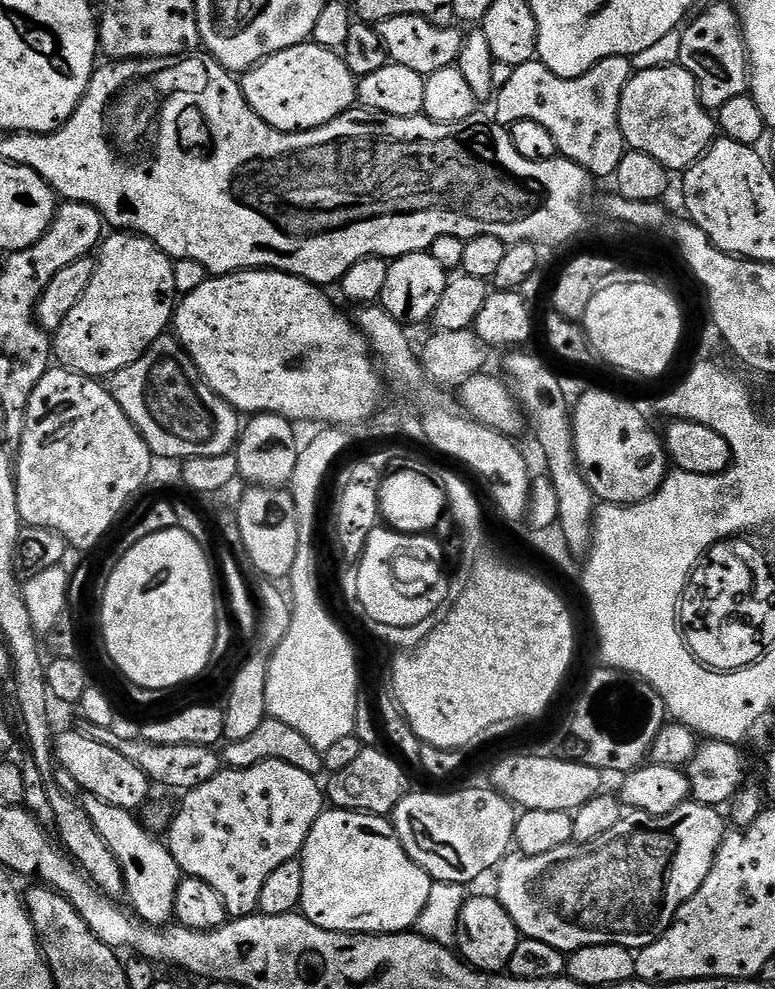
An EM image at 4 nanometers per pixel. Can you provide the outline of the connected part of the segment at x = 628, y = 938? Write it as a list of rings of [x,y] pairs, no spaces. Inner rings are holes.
[[[695,802],[680,804],[676,809],[661,816],[651,816],[650,813],[633,811],[631,814],[624,815],[617,824],[612,825],[610,834],[603,837],[602,842],[596,842],[591,846],[585,847],[583,850],[580,850],[577,856],[572,856],[569,860],[569,849],[567,847],[550,850],[550,854],[538,854],[537,856],[509,854],[498,865],[500,877],[496,880],[494,895],[506,910],[506,914],[510,914],[510,918],[520,932],[521,937],[537,940],[538,942],[546,942],[562,953],[571,954],[586,946],[602,946],[603,944],[626,946],[633,950],[645,948],[654,943],[671,926],[672,920],[676,916],[676,911],[706,882],[706,874],[710,874],[710,870],[714,866],[714,858],[720,849],[720,843],[723,842],[726,835],[725,817],[723,815],[720,817],[716,812],[719,811],[711,804],[697,804]]]

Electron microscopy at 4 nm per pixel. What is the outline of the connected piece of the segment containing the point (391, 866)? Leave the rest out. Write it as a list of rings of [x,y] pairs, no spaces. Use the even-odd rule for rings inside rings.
[[[332,808],[321,812],[298,857],[302,866],[299,911],[331,932],[407,932],[430,898],[433,879],[406,854],[391,819]]]

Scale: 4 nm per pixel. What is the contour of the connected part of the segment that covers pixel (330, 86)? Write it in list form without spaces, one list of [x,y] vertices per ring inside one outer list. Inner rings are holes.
[[[305,42],[268,56],[261,64],[248,69],[240,80],[240,88],[244,91],[245,102],[255,110],[258,118],[265,120],[271,128],[277,128],[279,132],[305,132],[338,118],[353,107],[357,103],[357,83],[357,77],[352,75],[339,51]]]

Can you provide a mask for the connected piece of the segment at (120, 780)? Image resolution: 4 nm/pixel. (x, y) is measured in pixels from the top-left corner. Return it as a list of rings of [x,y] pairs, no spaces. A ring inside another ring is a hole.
[[[87,731],[64,732],[61,736],[59,733],[54,740],[54,759],[62,771],[74,778],[81,793],[96,796],[102,802],[110,802],[110,806],[118,806],[127,812],[136,812],[149,803],[148,776],[142,774],[142,770],[138,770],[138,766],[134,766],[130,758],[118,754],[114,746],[94,742],[94,738]]]

